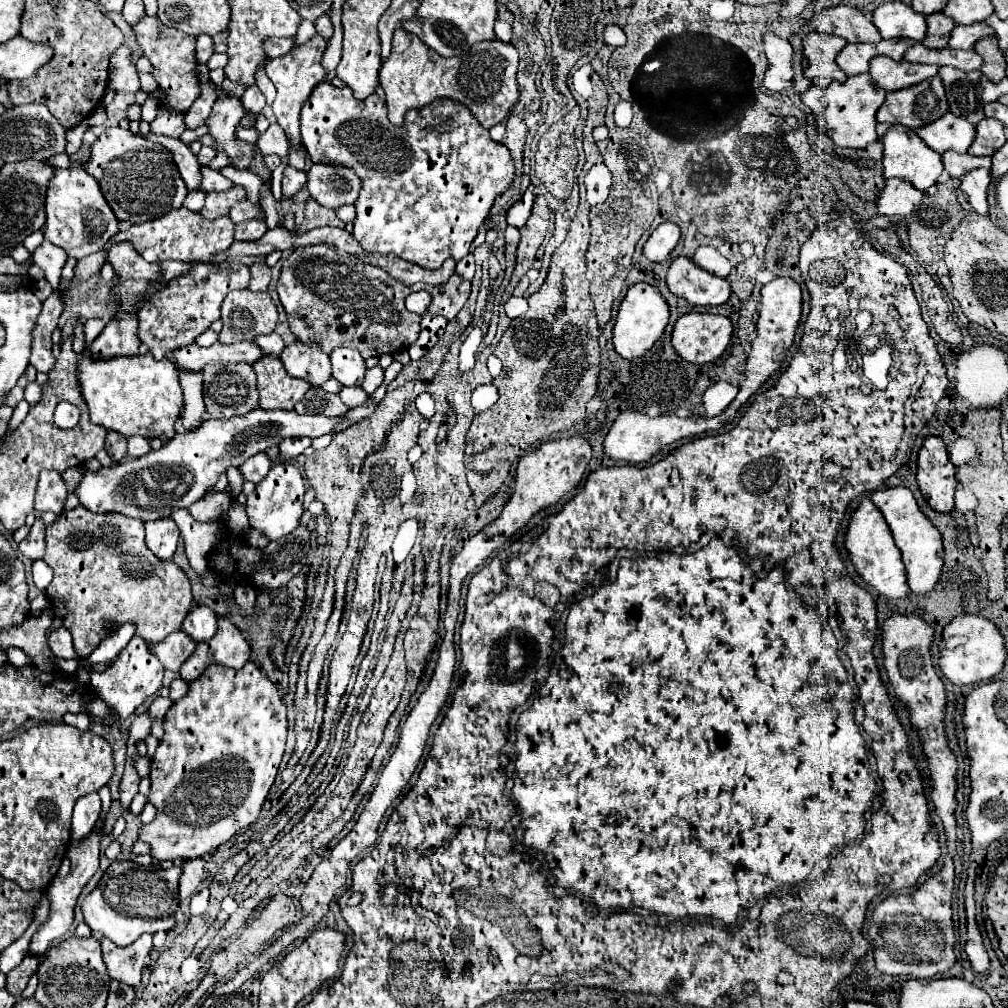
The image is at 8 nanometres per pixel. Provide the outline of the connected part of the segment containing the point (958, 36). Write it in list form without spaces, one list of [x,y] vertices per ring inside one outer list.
[[[985,21],[975,23],[975,25],[955,25],[949,37],[949,47],[973,49],[975,41],[979,41],[981,37],[991,37],[991,35],[993,35],[993,29]]]

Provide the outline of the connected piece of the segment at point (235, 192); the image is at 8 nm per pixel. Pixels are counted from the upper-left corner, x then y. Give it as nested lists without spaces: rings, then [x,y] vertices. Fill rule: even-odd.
[[[235,185],[233,189],[223,191],[223,193],[207,193],[207,201],[205,201],[205,207],[201,209],[201,215],[205,219],[223,217],[227,215],[233,203],[243,201],[243,199],[245,199],[245,189],[241,185]]]

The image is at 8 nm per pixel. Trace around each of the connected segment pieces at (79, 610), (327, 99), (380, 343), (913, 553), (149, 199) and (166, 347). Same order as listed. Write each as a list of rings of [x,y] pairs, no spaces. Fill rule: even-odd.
[[[75,507],[59,515],[53,525],[45,529],[45,541],[47,551],[43,561],[55,573],[53,583],[47,587],[49,603],[55,615],[61,613],[63,617],[67,617],[63,619],[63,625],[73,635],[73,647],[81,657],[91,655],[107,637],[107,631],[103,627],[105,619],[113,619],[119,625],[127,621],[137,623],[137,635],[141,635],[147,643],[159,643],[169,633],[181,629],[181,623],[189,613],[189,605],[193,601],[189,579],[173,561],[161,561],[147,549],[143,521],[123,517],[121,513],[99,515],[83,507]]]
[[[321,83],[301,109],[301,139],[313,163],[345,165],[361,179],[361,193],[355,201],[357,219],[353,223],[353,237],[359,245],[367,253],[393,253],[425,269],[439,269],[447,259],[461,261],[471,253],[471,243],[495,197],[515,177],[507,147],[495,143],[463,103],[451,99],[435,99],[425,109],[413,109],[405,115],[403,127],[393,127],[387,119],[387,105],[379,95],[359,101],[349,87],[339,89],[331,83]]]
[[[311,245],[295,249],[281,269],[277,283],[279,301],[287,313],[291,333],[307,337],[305,343],[319,343],[322,351],[330,354],[335,347],[353,347],[361,357],[379,357],[383,353],[405,351],[419,337],[421,315],[405,309],[405,297],[413,291],[425,289],[431,293],[431,305],[427,307],[433,315],[455,319],[465,305],[471,283],[459,275],[451,275],[447,285],[435,287],[427,283],[403,285],[395,281],[387,271],[361,261],[359,257],[347,255],[331,245]],[[315,337],[315,341],[311,341]]]
[[[893,487],[893,489],[885,489],[885,491],[875,491],[875,493],[871,493],[871,501],[883,513],[883,517],[891,529],[891,535],[895,539],[895,545],[901,551],[901,559],[903,559],[905,571],[907,571],[907,585],[909,585],[911,593],[931,591],[935,587],[935,583],[939,581],[941,567],[943,567],[941,533],[921,513],[913,493],[907,487]]]
[[[121,127],[107,129],[97,137],[97,141],[91,145],[91,157],[83,167],[97,179],[103,197],[119,221],[145,223],[159,219],[171,209],[183,207],[189,193],[169,149],[145,137],[137,137]]]
[[[235,259],[211,267],[197,265],[189,273],[171,279],[165,291],[155,293],[155,297],[151,297],[151,301],[147,301],[139,311],[139,339],[147,345],[155,359],[171,355],[175,349],[193,343],[197,335],[209,329],[209,325],[219,319],[221,301],[231,287],[249,287],[249,279],[251,275],[247,265]]]

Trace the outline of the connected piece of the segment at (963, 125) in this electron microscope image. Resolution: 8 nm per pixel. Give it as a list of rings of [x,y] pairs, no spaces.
[[[947,113],[941,119],[917,129],[917,135],[937,153],[949,149],[957,153],[967,153],[975,137],[975,125],[963,121],[963,117]]]

